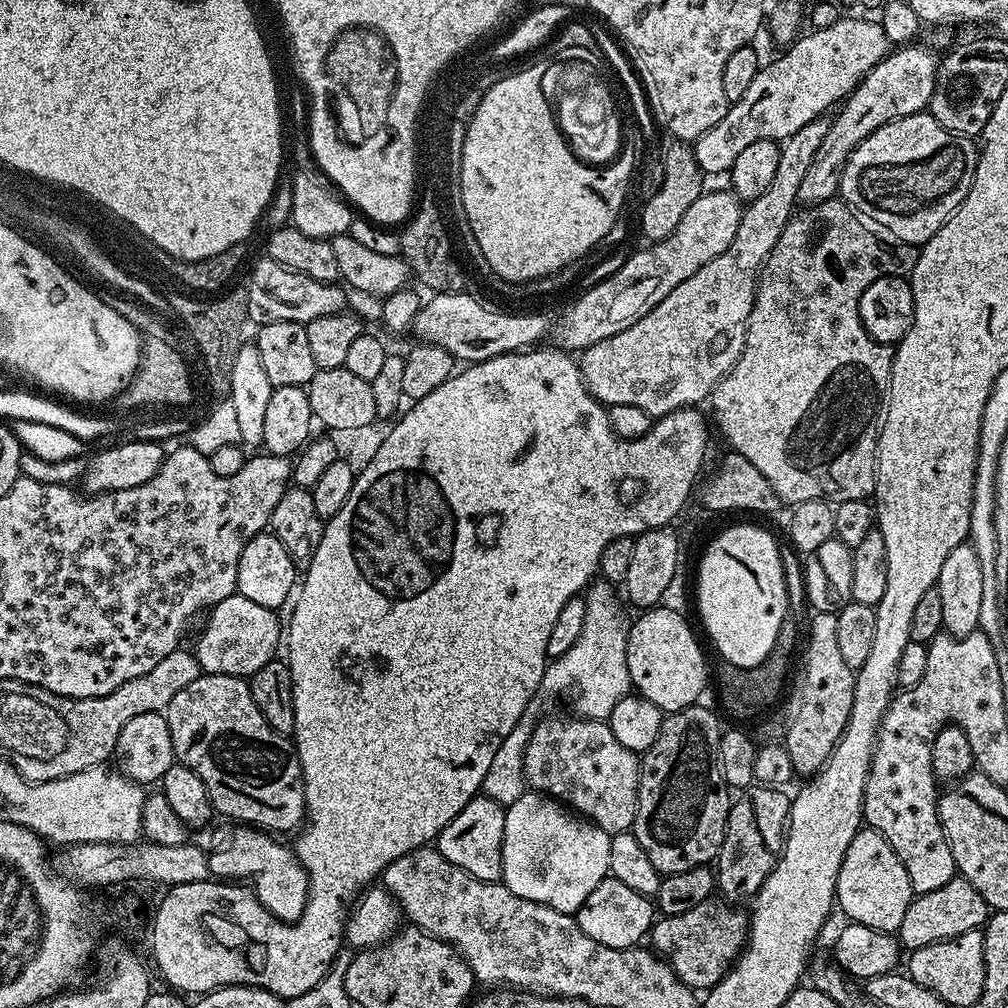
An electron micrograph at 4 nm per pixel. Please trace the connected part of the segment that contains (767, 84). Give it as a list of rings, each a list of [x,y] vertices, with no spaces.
[[[841,18],[838,22],[834,22],[834,26],[826,26],[825,28],[812,28],[811,30],[805,31],[794,43],[787,45],[783,49],[784,52],[780,57],[777,58],[773,64],[765,63],[758,70],[758,74],[754,74],[754,82],[750,82],[750,87],[747,88],[746,94],[742,94],[742,98],[731,101],[728,105],[728,113],[722,118],[722,122],[718,122],[718,126],[714,126],[710,130],[706,130],[706,134],[702,134],[694,142],[694,155],[698,166],[700,167],[701,173],[709,174],[708,172],[724,172],[724,174],[731,173],[734,162],[738,158],[738,154],[742,154],[742,150],[746,150],[746,146],[752,145],[754,142],[759,140],[775,140],[779,141],[781,137],[787,138],[794,135],[798,130],[802,130],[802,126],[806,126],[811,120],[819,120],[825,115],[824,111],[831,106],[832,103],[835,105],[837,102],[843,101],[847,97],[849,92],[853,92],[860,79],[873,68],[876,63],[890,51],[890,43],[882,26],[872,18],[864,18],[868,20],[848,20],[848,18]]]

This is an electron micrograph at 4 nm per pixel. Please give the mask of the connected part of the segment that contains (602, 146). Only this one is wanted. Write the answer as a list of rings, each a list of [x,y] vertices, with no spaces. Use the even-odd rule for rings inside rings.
[[[584,66],[569,67],[568,88],[554,96],[554,115],[558,127],[568,141],[572,153],[579,160],[593,166],[607,166],[621,155],[620,116],[612,101],[612,92],[596,76],[591,76]]]

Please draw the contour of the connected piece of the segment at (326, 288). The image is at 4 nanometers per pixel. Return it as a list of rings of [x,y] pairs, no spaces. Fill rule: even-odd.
[[[261,258],[253,266],[252,284],[249,283],[247,289],[249,292],[249,316],[257,326],[269,324],[270,322],[298,322],[305,325],[314,318],[325,316],[326,314],[338,314],[345,311],[346,308],[346,304],[344,304],[345,289],[339,283],[327,284],[326,282],[318,282],[306,274],[298,274],[298,270],[290,270],[286,266],[267,258]]]

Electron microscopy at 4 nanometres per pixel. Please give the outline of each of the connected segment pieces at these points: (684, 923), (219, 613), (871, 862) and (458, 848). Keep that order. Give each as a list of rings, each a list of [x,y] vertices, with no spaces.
[[[713,898],[702,902],[702,906],[694,906],[694,910],[686,910],[686,914],[661,915],[652,926],[651,947],[657,956],[671,964],[676,977],[687,988],[710,989],[735,965],[747,941],[750,916],[740,908],[743,907]]]
[[[239,594],[222,598],[222,602],[212,605],[207,616],[208,621],[194,645],[201,673],[250,678],[258,670],[262,670],[266,662],[274,659],[279,644],[281,647],[282,620],[276,617],[279,615],[271,608],[258,606],[258,602],[250,602],[250,598]]]
[[[864,826],[854,834],[850,846],[846,846],[846,858],[838,870],[836,904],[848,915],[853,924],[870,926],[879,932],[895,933],[906,918],[906,910],[914,898],[912,883],[906,874],[906,866],[894,854],[890,842],[873,828]]]
[[[478,794],[467,806],[440,831],[434,844],[441,854],[454,866],[462,866],[466,874],[474,874],[479,880],[499,881],[503,877],[502,870],[502,838],[504,837],[504,814],[506,808],[486,795]]]

